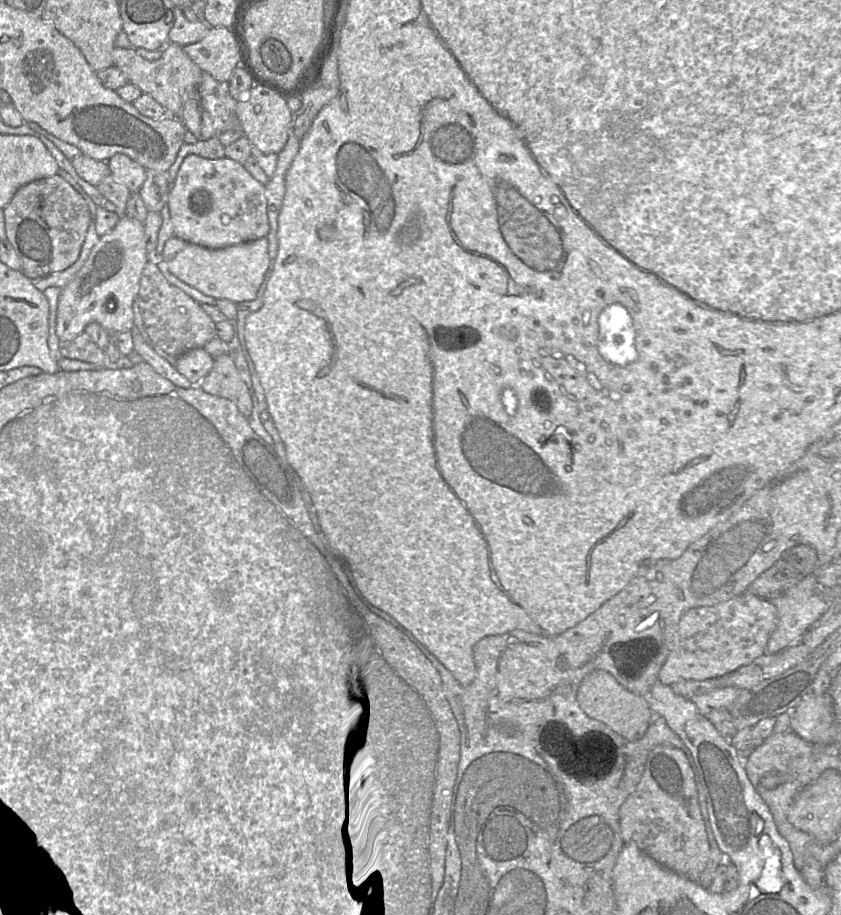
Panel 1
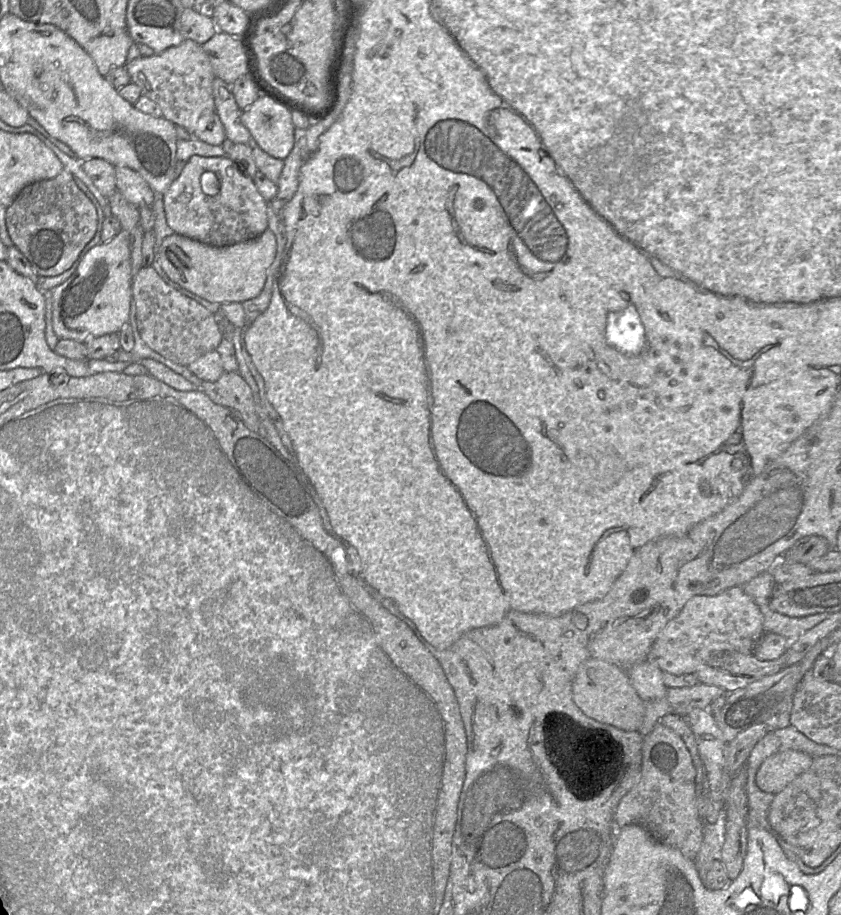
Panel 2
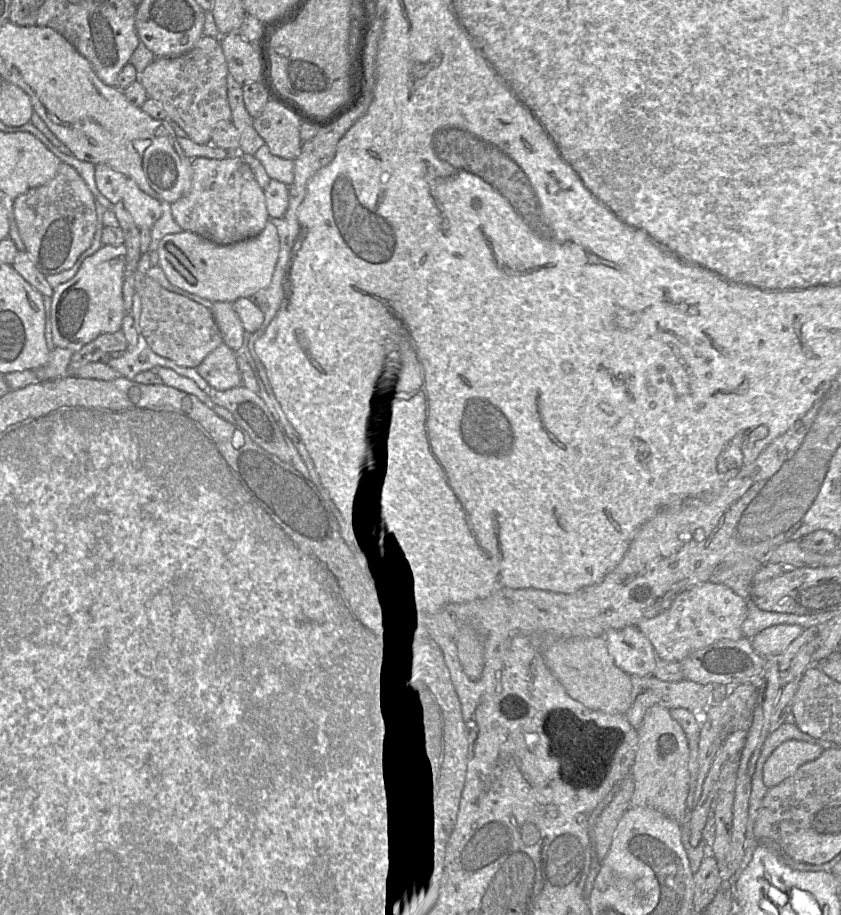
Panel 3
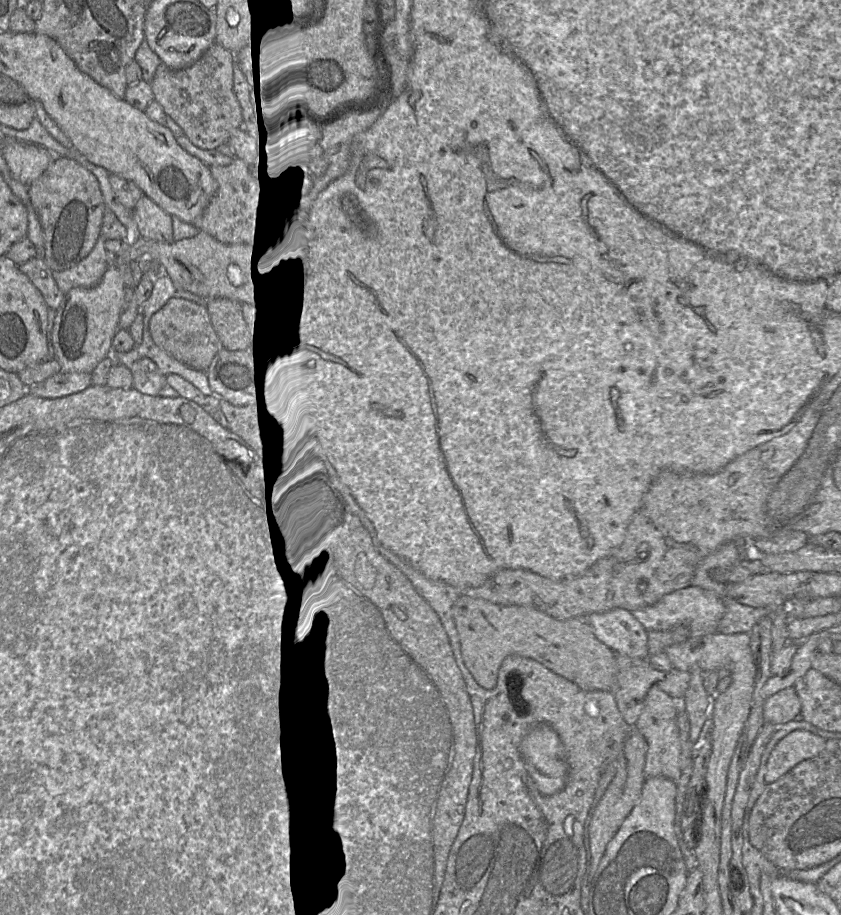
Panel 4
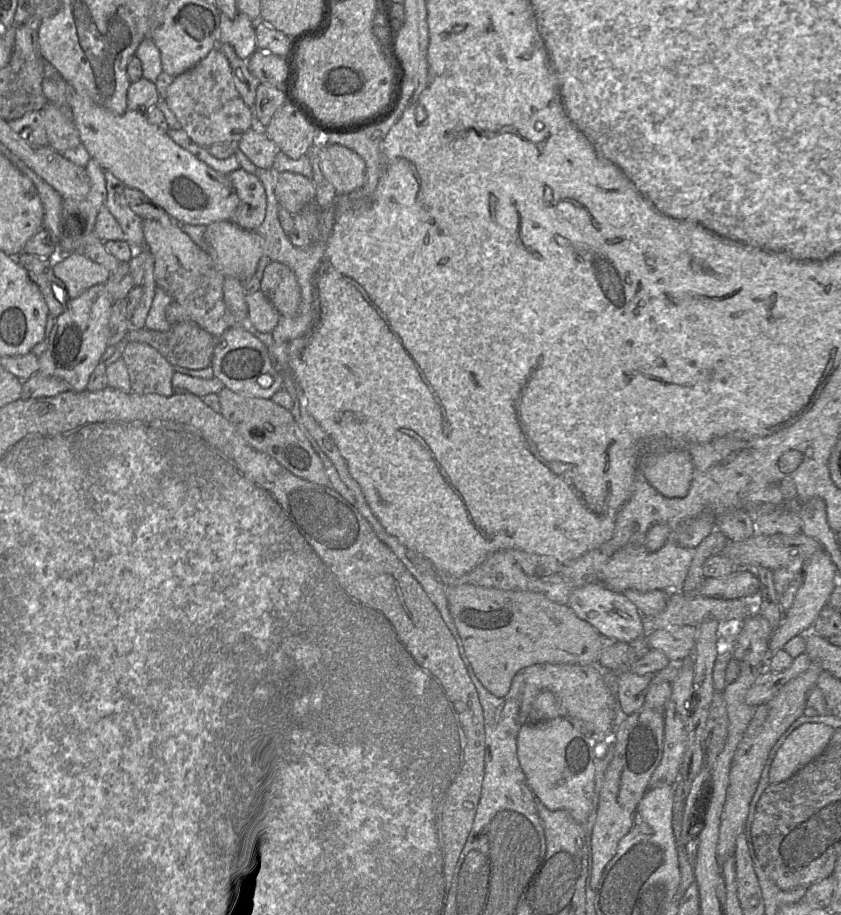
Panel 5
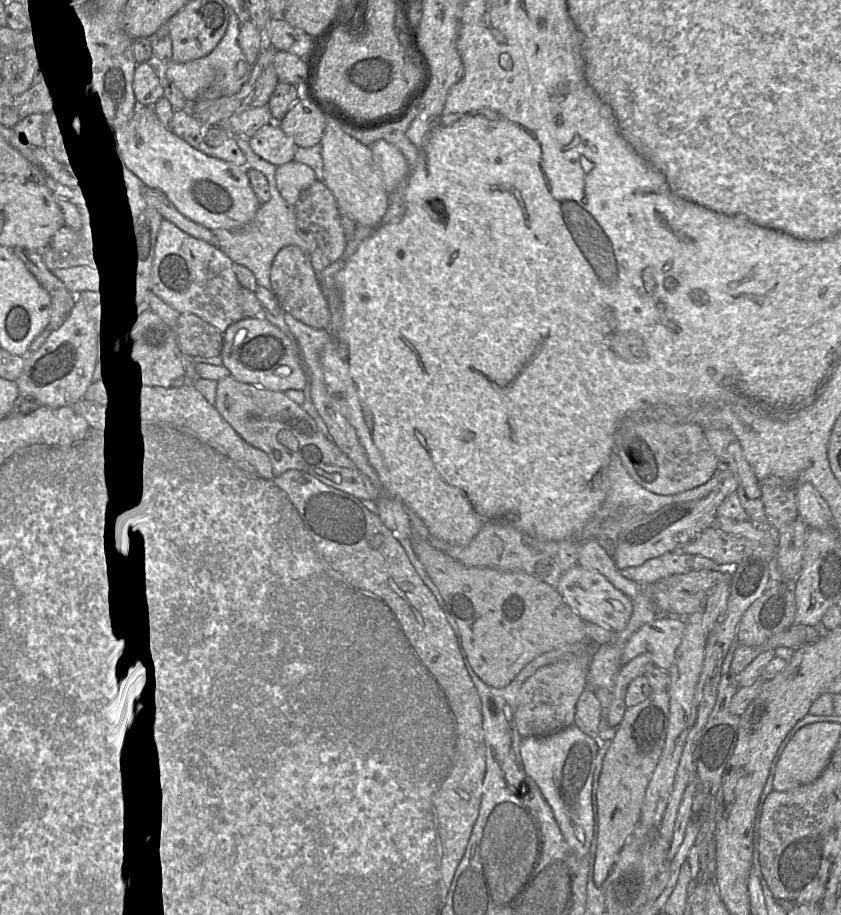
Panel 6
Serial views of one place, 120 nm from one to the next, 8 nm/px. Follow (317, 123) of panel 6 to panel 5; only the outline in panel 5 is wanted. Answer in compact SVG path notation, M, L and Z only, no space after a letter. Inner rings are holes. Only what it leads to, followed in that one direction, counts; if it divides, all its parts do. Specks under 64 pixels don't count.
M286 103L275 112L264 131L291 159L306 155L321 135L298 106Z

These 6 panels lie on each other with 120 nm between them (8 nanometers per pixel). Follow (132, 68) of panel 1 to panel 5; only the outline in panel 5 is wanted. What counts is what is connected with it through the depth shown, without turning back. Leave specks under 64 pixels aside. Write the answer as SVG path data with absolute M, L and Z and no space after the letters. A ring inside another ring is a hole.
M219 47L193 68L176 76L164 100L191 140L204 148L220 142L237 143L252 126L254 113L237 91L232 68Z

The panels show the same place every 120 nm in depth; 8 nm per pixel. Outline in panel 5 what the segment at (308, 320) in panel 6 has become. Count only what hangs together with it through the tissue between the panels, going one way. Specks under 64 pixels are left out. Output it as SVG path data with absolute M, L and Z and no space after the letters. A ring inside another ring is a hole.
M270 263L264 271L260 289L281 316L295 317L298 314L301 290L288 266Z

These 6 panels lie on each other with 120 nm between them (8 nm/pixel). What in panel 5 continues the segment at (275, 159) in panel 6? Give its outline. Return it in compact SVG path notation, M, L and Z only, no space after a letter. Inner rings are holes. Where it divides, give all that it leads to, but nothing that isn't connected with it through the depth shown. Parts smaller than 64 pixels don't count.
M249 129L236 143L251 162L263 169L271 169L279 147L266 135L265 131Z

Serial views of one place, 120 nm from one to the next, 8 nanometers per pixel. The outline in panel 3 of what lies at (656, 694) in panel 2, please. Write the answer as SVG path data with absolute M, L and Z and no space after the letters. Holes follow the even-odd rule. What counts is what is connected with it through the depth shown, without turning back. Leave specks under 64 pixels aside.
M638 626L610 629L601 637L616 665L625 673L640 677L653 675L658 657Z

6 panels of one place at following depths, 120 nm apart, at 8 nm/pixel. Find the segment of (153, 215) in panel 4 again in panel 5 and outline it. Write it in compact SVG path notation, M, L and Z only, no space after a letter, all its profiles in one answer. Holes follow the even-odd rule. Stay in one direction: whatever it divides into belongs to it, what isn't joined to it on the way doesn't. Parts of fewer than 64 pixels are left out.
M143 220L144 245L155 260L155 280L174 301L188 313L190 320L204 328L215 339L235 325L235 318L223 298L225 277L215 268L206 250L200 248L184 233L180 224L163 225L158 220Z

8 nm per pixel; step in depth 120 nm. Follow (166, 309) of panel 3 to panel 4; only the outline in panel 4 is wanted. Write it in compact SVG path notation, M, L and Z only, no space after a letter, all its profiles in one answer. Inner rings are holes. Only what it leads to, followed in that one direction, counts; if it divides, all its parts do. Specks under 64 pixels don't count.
M177 291L149 320L149 331L154 343L172 358L199 371L210 366L221 347L212 325L205 299L188 291Z

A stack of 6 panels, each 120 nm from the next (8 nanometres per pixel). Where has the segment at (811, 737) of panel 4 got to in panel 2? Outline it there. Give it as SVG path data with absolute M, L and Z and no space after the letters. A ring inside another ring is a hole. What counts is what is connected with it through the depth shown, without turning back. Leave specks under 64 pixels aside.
M785 750L768 757L756 775L757 786L764 792L777 794L795 778L807 771L814 758L804 752Z

